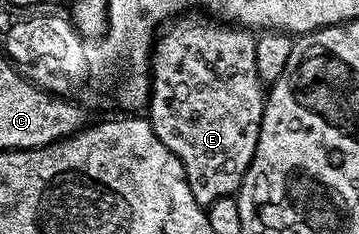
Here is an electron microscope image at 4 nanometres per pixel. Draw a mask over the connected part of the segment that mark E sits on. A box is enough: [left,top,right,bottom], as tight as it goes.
[149,17,265,209]

